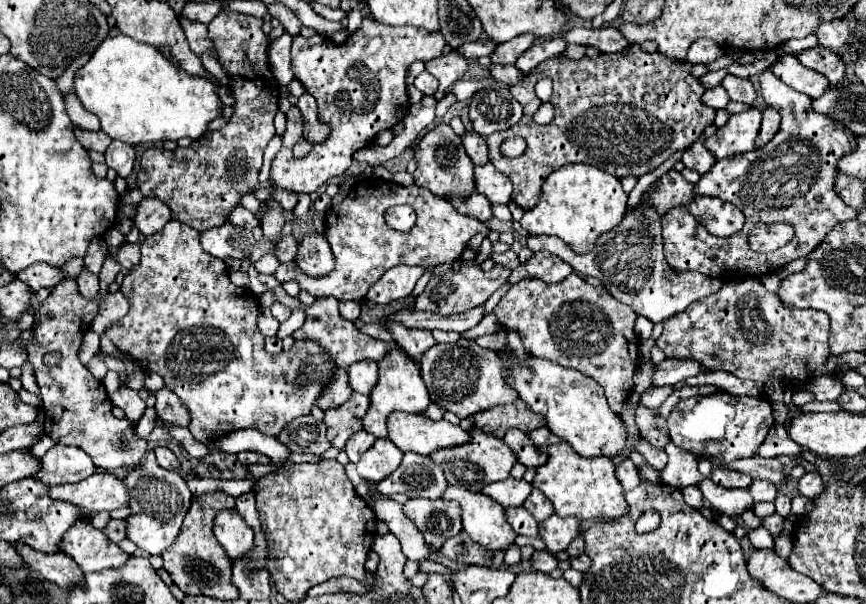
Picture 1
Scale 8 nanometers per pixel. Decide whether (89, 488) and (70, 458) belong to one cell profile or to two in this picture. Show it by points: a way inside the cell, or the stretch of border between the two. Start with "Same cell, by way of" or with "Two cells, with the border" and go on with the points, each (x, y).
Two cells, with the border (50, 487), (66, 483), (80, 482), (81, 480), (85, 480), (85, 478), (89, 478), (91, 474), (95, 474), (95, 472), (99, 470)

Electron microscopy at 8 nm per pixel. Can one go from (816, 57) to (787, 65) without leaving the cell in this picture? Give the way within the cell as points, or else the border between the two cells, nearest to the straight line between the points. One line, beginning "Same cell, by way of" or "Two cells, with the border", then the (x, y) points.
Two cells, with the border (795, 54), (798, 61), (805, 68), (810, 68), (823, 74), (829, 80), (830, 86)

